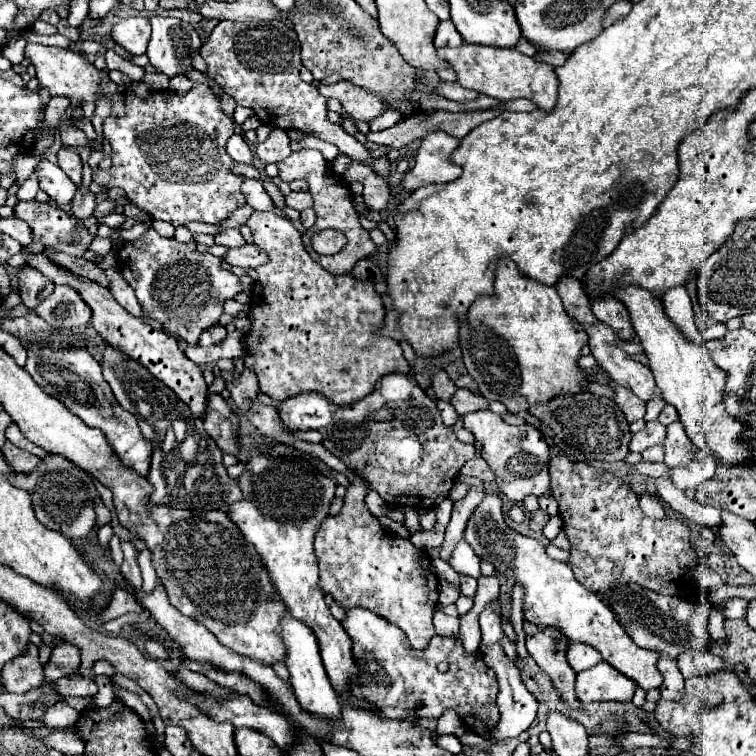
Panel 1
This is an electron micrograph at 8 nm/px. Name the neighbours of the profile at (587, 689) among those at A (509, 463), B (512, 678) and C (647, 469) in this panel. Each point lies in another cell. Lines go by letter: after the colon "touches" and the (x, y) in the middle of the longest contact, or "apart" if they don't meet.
A: apart
B: apart
C: apart

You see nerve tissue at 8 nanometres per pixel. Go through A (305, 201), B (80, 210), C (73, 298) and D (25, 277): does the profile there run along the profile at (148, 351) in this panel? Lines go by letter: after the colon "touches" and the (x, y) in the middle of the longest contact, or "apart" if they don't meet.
A: apart
B: apart
C: touches (81, 298)
D: touches (42, 273)

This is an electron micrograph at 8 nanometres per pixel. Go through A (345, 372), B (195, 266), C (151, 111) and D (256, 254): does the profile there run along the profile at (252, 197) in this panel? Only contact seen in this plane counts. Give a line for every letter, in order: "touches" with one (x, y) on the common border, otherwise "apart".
A: touches (264, 210)
B: apart
C: touches (242, 192)
D: apart

